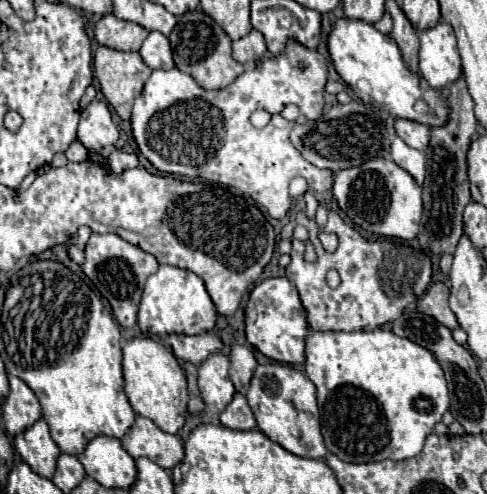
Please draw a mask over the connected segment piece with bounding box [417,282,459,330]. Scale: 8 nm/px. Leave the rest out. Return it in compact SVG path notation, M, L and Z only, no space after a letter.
M437 282L427 288L423 298L417 302L417 310L433 316L435 320L439 320L443 326L447 326L451 330L455 330L459 326L453 310L449 308L449 288L443 282Z

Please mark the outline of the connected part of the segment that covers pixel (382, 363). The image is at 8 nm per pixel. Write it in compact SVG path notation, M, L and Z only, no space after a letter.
M375 328L361 332L311 332L307 338L305 372L317 386L321 432L325 446L343 462L363 464L379 460L405 460L423 450L425 438L449 408L449 390L441 364L427 348L399 338L391 330Z

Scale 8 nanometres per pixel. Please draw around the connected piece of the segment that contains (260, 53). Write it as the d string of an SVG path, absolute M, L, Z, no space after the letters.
M255 28L241 40L233 42L233 58L245 66L253 66L255 62L259 62L265 56L265 52L265 38Z

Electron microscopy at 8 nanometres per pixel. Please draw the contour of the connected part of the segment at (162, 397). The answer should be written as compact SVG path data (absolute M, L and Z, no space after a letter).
M133 338L123 346L123 376L125 392L129 392L131 408L151 418L163 432L177 434L185 424L187 414L187 380L171 350L151 338Z

